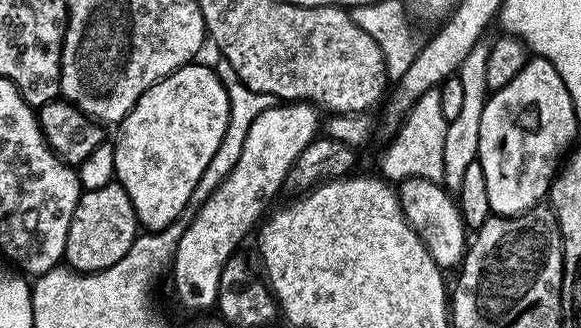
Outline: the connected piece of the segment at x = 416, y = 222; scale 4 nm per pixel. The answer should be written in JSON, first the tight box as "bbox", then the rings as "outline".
{"bbox":[399,178,467,272],"outline":[[[407,178],[400,183],[399,197],[409,227],[419,236],[419,240],[423,240],[431,260],[435,260],[435,264],[443,272],[456,271],[465,259],[467,227],[454,195],[441,182],[429,182],[426,178]]]}

